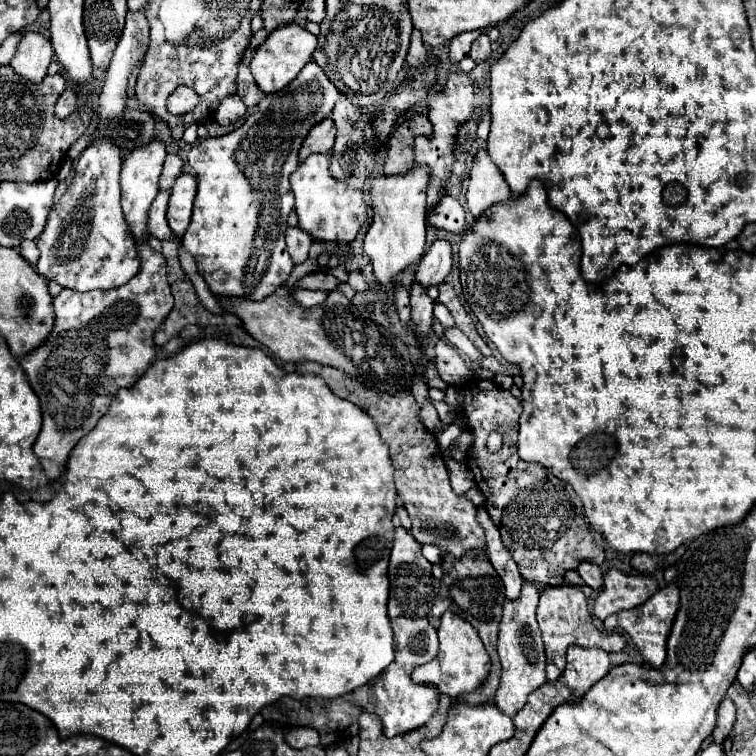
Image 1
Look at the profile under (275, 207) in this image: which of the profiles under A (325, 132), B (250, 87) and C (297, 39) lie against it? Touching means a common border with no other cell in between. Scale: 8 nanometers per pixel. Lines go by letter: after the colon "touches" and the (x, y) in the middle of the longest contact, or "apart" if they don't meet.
A: touches (306, 136)
B: touches (259, 102)
C: touches (291, 80)

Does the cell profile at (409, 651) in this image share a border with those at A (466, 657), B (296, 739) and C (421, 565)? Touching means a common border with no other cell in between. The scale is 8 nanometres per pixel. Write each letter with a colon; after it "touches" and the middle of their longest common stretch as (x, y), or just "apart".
A: touches (427, 662)
B: touches (310, 728)
C: touches (409, 617)

